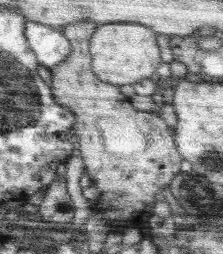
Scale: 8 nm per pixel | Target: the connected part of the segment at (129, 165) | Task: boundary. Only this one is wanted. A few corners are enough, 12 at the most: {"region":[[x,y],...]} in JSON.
{"region":[[95,22],[65,24],[51,90],[112,228],[153,216],[174,130],[93,74]]}

